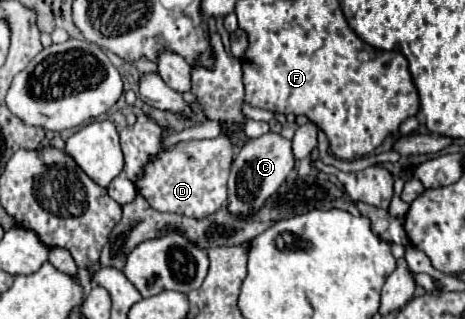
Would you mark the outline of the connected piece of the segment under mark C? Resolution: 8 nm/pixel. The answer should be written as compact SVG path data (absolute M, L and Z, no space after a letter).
M267 132L261 138L247 140L245 146L235 154L229 182L227 182L227 210L231 216L253 216L253 212L259 212L261 206L277 188L285 182L287 174L293 170L295 158L291 152L291 142L285 140L281 134Z

